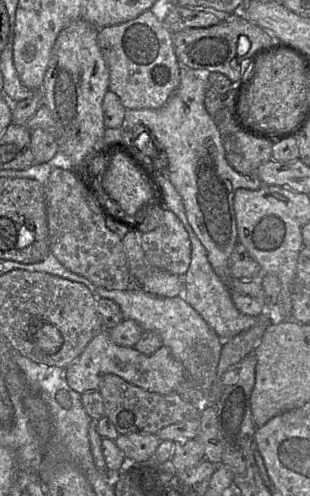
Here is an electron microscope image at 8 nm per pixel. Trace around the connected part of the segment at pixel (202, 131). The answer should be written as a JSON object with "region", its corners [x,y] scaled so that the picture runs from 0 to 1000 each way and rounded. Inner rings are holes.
{"region":[[[581,129],[581,167],[574,177],[545,196],[535,208],[506,220],[406,222],[403,236],[416,238],[413,260],[426,274],[468,274],[497,294],[516,323],[535,327],[539,359],[581,391],[603,444],[626,470],[665,502],[668,520],[690,548],[719,567],[732,569],[742,558],[739,520],[768,490],[758,425],[752,399],[768,379],[832,383],[848,371],[829,357],[797,357],[758,345],[732,327],[716,280],[703,258],[658,214],[658,198],[674,177],[665,141],[629,141]]]}

